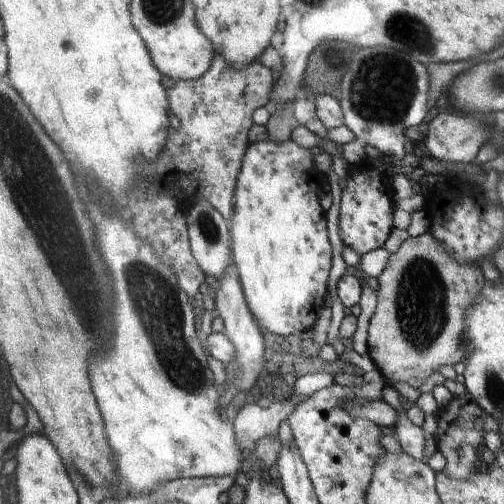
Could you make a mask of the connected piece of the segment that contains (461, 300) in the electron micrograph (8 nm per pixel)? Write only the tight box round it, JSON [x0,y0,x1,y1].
[368,231,484,388]

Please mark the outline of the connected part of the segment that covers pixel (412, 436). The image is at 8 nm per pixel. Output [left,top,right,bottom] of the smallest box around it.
[384,388,428,464]

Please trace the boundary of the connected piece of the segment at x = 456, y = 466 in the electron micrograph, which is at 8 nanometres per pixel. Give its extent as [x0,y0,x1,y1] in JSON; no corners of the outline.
[430,390,496,480]

